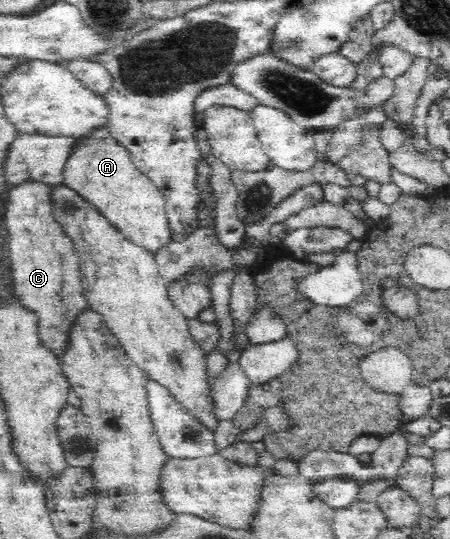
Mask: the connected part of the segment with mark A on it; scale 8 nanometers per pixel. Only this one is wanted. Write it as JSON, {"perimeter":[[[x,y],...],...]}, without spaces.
{"perimeter":[[[91,138],[79,142],[65,165],[63,176],[65,186],[72,188],[97,208],[108,224],[117,228],[135,246],[155,254],[173,241],[174,232],[167,218],[165,197],[149,178],[136,169],[128,152],[112,138]]]}

